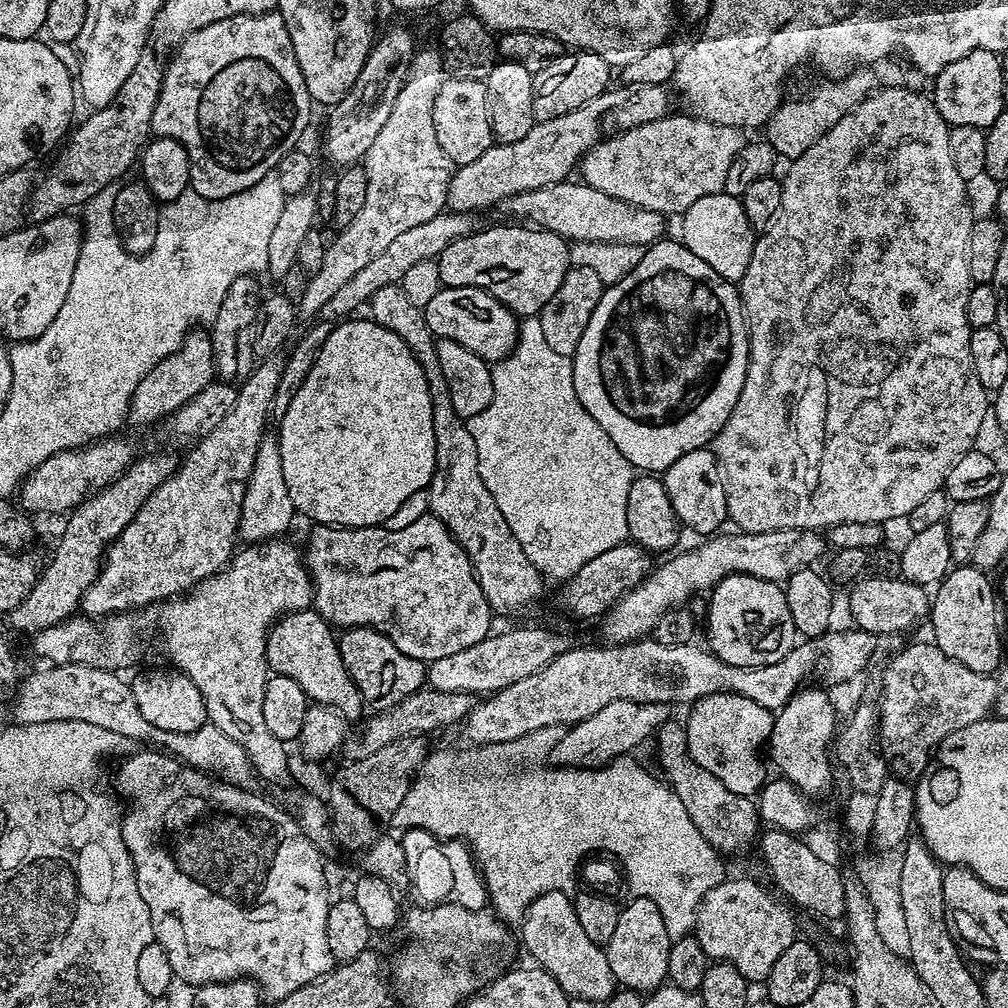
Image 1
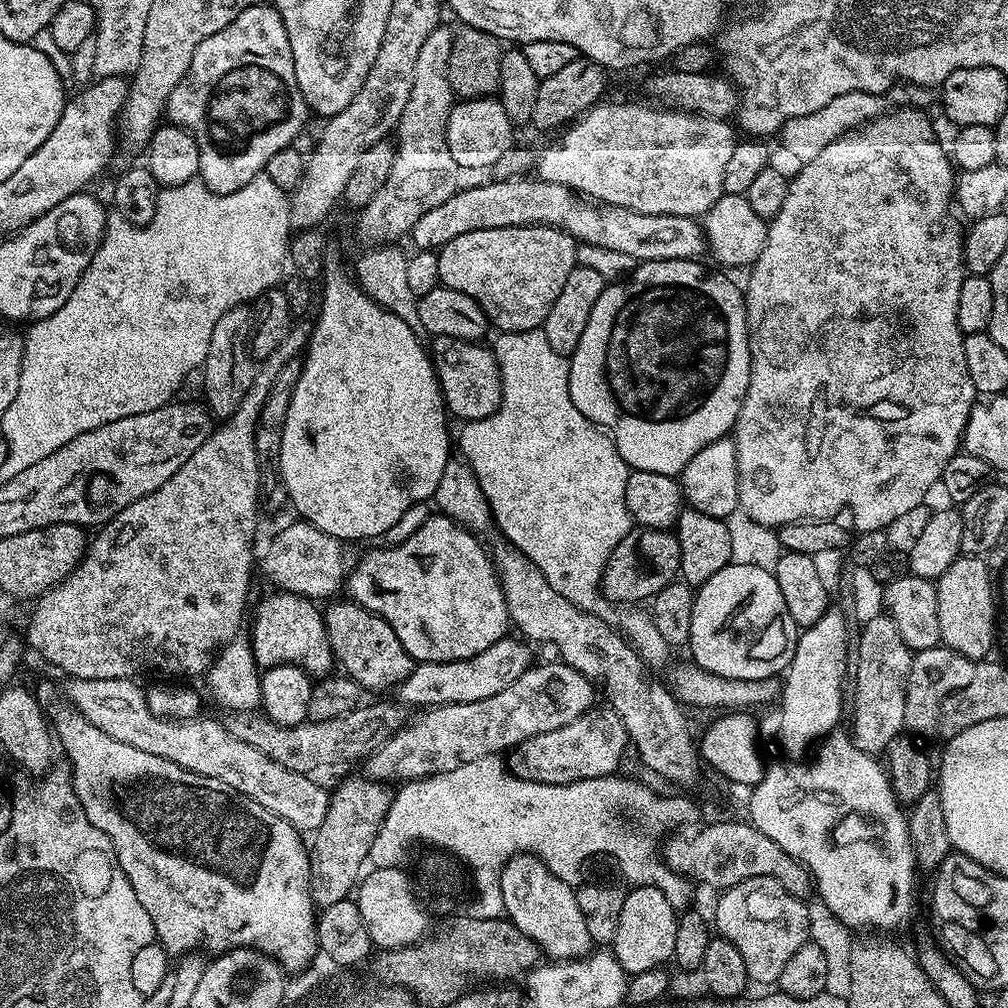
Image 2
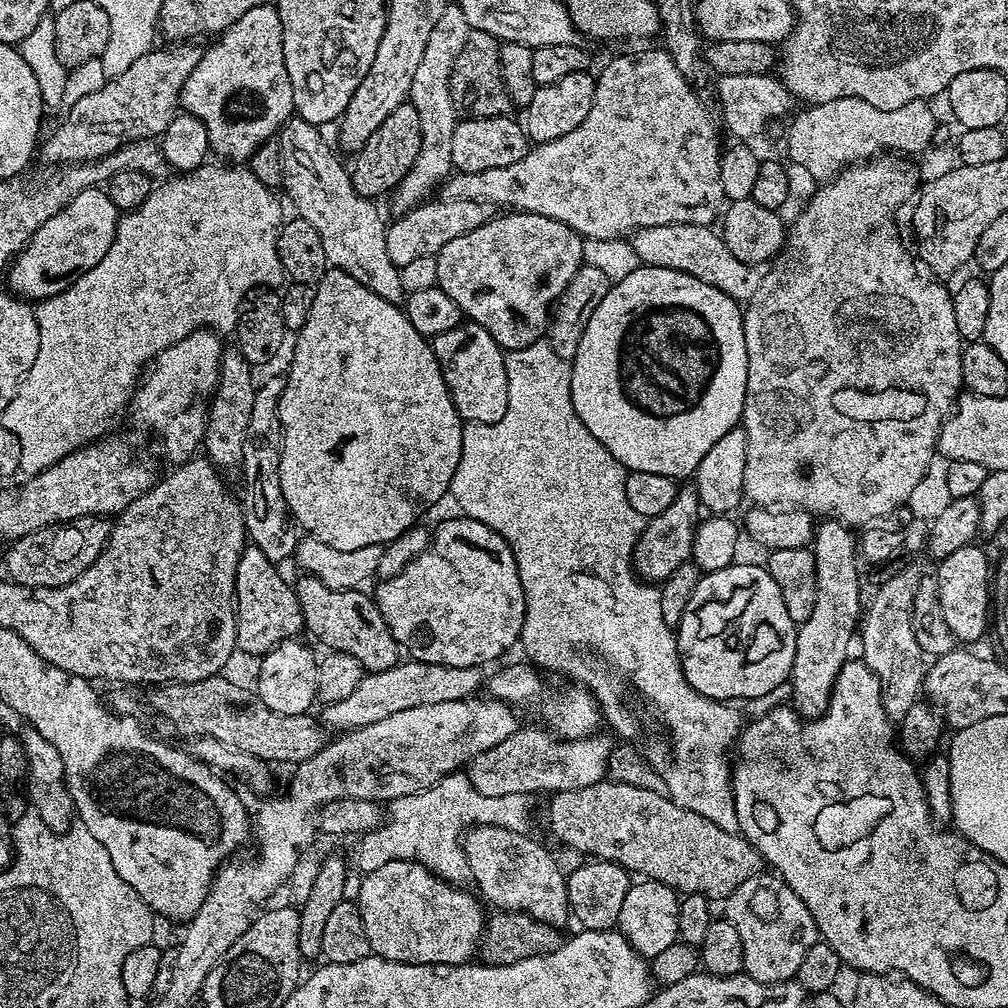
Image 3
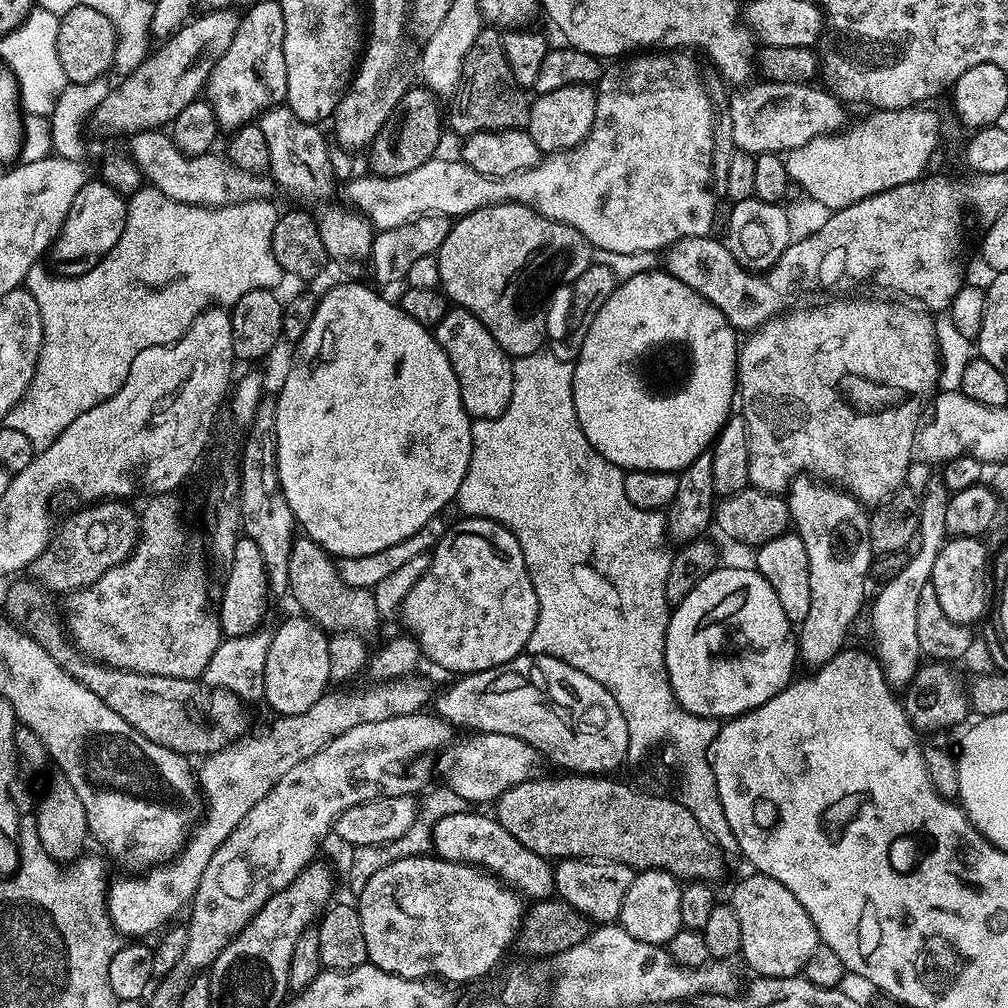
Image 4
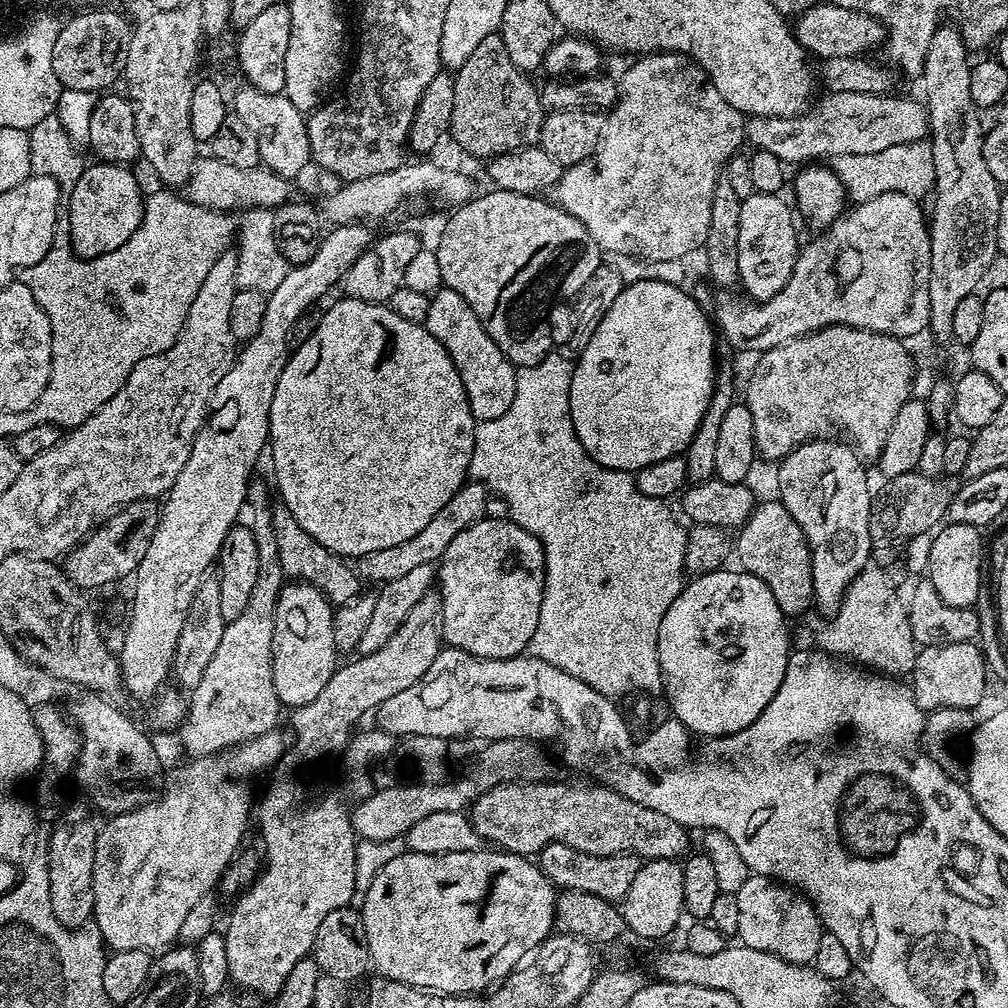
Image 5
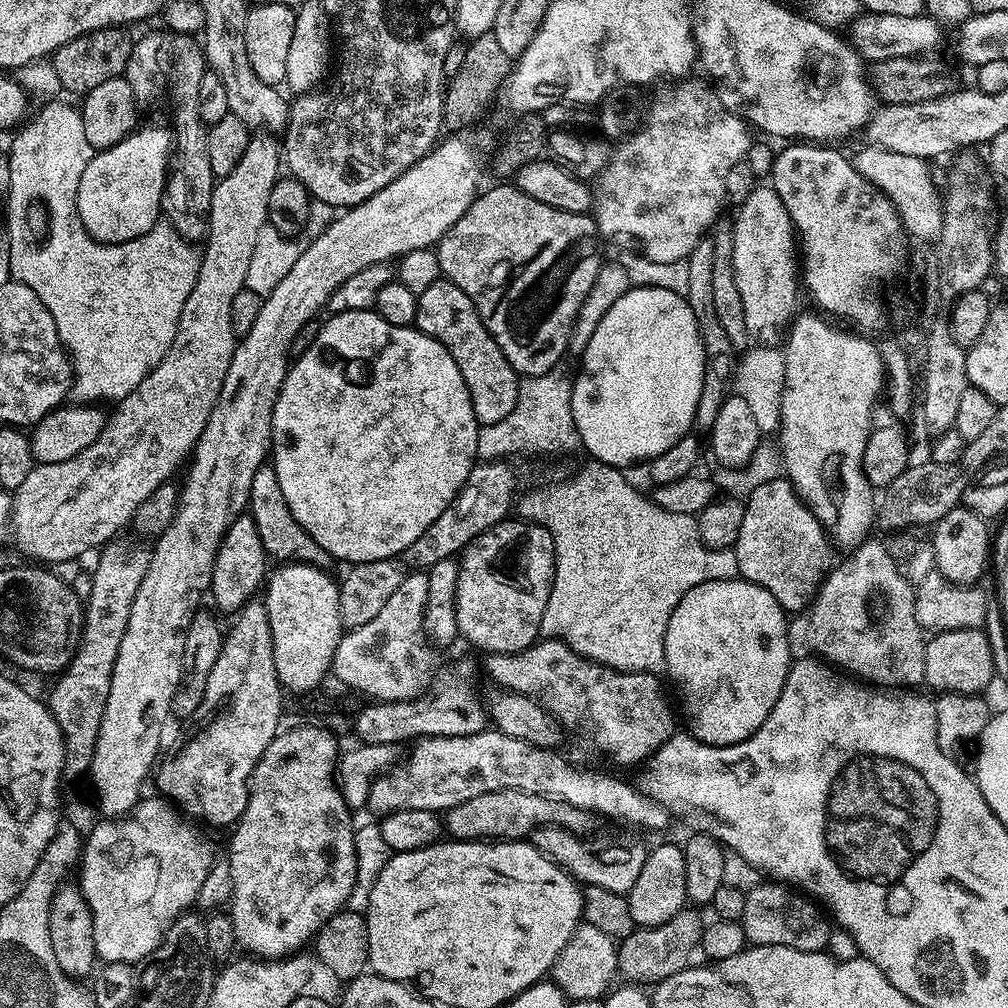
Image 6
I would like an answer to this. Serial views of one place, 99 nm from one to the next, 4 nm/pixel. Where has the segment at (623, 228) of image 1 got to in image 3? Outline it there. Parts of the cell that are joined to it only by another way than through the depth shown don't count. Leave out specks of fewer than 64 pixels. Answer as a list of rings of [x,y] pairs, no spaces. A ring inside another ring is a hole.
[[[447,198],[429,199],[427,202],[420,204],[416,208],[411,208],[408,212],[397,215],[396,221],[389,223],[386,228],[386,250],[390,254],[390,262],[394,262],[397,268],[406,266],[410,261],[417,258],[426,258],[435,256],[446,246],[446,242],[451,242],[454,238],[462,238],[462,234],[470,234],[470,230],[478,230],[494,215],[493,205],[487,200],[450,200]],[[706,224],[650,226],[631,233],[630,243],[641,265],[682,270],[694,274],[694,278],[702,278],[702,282],[710,282],[710,286],[718,286],[718,290],[728,296],[743,297],[745,265],[730,254],[730,246],[726,246],[723,235],[714,229]]]

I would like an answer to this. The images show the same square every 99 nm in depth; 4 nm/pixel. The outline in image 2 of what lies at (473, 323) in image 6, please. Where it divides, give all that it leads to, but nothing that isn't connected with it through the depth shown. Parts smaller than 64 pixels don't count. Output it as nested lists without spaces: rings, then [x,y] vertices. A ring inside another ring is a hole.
[[[437,336],[431,341],[430,355],[436,368],[436,377],[444,395],[444,406],[460,422],[485,420],[498,410],[502,402],[502,382],[500,367],[495,351],[483,348],[483,343],[449,336]]]

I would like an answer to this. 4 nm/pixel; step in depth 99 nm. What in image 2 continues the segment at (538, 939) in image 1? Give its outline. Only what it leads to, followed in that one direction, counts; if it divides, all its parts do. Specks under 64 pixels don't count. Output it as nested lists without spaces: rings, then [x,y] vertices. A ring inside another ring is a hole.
[[[511,856],[500,869],[500,889],[504,916],[518,926],[526,938],[534,938],[549,961],[578,960],[593,951],[594,942],[590,930],[586,930],[586,922],[582,922],[576,888],[562,882],[537,856]]]

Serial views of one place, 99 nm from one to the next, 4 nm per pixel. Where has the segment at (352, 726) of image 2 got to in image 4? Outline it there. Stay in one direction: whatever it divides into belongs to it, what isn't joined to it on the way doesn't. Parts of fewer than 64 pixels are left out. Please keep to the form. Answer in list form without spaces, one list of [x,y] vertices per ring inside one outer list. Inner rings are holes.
[[[31,583],[20,584],[13,590],[12,596],[16,601],[10,611],[11,619],[23,635],[34,638],[43,646],[46,654],[50,654],[50,658],[54,658],[54,662],[58,662],[66,674],[82,682],[86,690],[94,690],[94,694],[98,694],[98,698],[102,698],[102,702],[106,702],[114,714],[130,722],[138,734],[182,756],[207,758],[231,744],[245,731],[244,720],[240,717],[242,701],[232,692],[205,690],[197,681],[186,678],[166,678],[158,674],[115,668],[85,655],[70,639],[62,612],[60,616],[52,601],[53,593],[39,583]]]

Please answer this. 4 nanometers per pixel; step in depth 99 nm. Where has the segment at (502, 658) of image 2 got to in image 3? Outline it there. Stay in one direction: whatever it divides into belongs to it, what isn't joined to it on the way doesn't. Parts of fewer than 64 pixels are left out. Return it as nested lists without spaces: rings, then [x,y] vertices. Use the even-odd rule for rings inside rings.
[[[418,660],[395,664],[390,670],[369,672],[358,682],[358,687],[342,702],[323,705],[322,723],[325,729],[336,732],[352,732],[356,728],[365,728],[390,714],[399,714],[401,710],[414,710],[414,706],[434,706],[434,702],[454,702],[466,700],[477,695],[485,683],[486,676],[480,668],[462,666],[438,666],[422,664]]]

